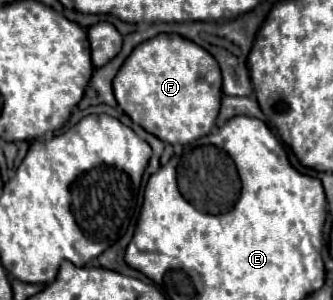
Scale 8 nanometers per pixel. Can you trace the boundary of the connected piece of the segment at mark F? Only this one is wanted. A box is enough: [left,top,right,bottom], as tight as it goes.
[113,34,221,144]

